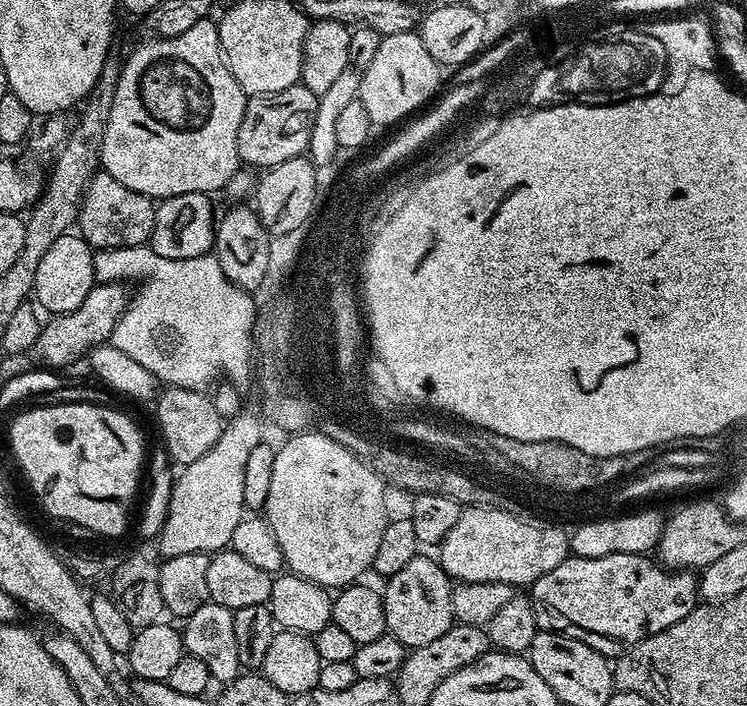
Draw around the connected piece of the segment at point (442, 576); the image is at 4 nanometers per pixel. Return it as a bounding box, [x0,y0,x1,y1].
[384,554,454,650]

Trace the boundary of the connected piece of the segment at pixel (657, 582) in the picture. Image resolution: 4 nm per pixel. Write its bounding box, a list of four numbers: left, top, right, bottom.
[530,554,698,658]

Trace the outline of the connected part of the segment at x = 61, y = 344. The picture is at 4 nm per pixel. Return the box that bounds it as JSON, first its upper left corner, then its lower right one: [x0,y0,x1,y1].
[35,282,130,370]

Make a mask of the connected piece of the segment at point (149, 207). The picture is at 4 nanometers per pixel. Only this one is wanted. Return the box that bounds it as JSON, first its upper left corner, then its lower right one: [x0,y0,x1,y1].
[78,170,155,250]

